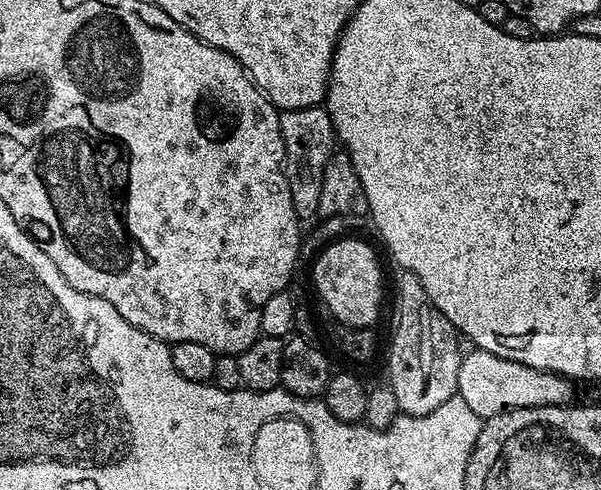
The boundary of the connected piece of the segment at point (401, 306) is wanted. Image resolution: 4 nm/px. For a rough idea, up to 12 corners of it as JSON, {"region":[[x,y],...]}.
{"region":[[396,277],[387,384],[405,417],[457,396],[458,331]]}

